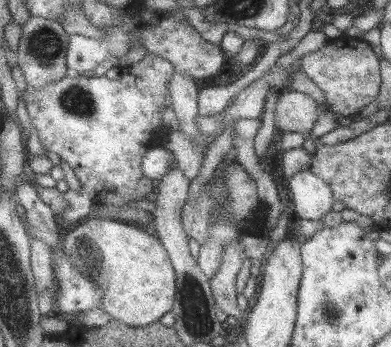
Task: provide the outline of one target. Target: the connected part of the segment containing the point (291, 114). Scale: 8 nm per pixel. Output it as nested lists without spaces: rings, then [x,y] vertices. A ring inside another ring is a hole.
[[[290,88],[277,92],[274,126],[284,132],[310,131],[320,111],[314,99]]]

